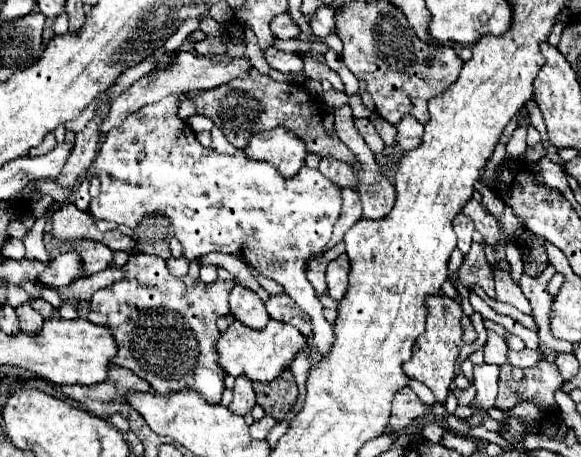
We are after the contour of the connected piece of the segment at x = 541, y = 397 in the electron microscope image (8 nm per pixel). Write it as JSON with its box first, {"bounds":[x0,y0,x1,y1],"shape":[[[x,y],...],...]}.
{"bounds":[495,361,563,409],"shape":[[[541,361],[535,367],[521,369],[513,365],[501,365],[499,395],[495,407],[511,409],[519,401],[533,401],[541,407],[557,407],[553,393],[561,389],[563,377],[555,363]]]}

